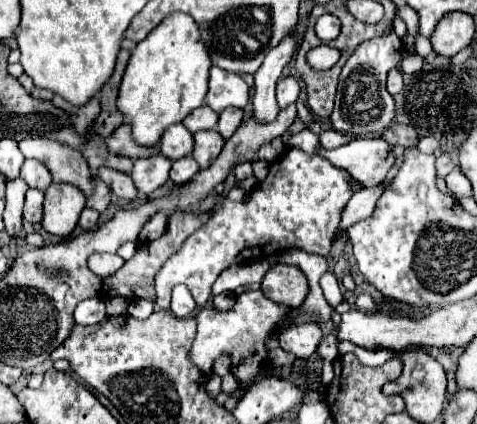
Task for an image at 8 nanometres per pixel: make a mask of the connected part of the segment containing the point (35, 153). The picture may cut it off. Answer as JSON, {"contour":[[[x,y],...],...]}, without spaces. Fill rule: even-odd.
{"contour":[[[42,137],[24,139],[18,143],[18,147],[26,159],[42,161],[52,173],[54,183],[76,185],[82,189],[84,197],[90,197],[94,193],[92,169],[88,167],[86,159],[82,159],[80,151]]]}

